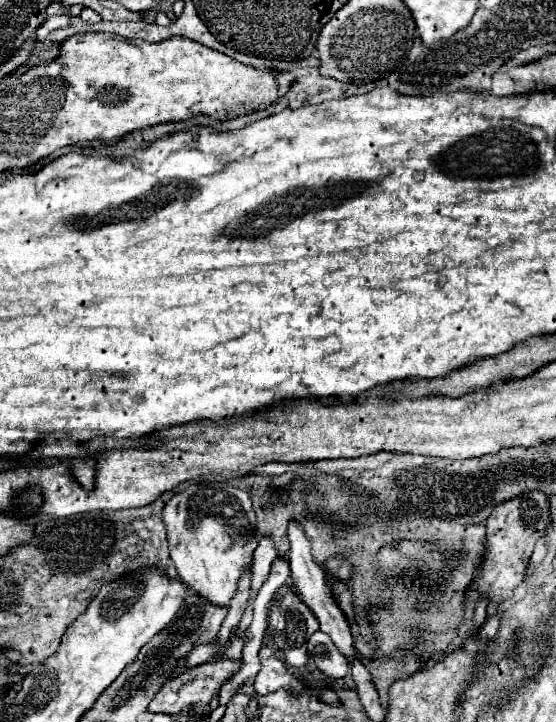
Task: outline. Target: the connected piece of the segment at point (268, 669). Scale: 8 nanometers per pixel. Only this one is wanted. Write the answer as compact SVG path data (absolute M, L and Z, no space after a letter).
M262 646L260 660L262 660L262 668L256 674L256 682L254 682L256 694L264 696L276 690L288 690L292 694L300 694L300 690L304 690L304 682L292 676L286 670L286 666L274 656L274 648Z

